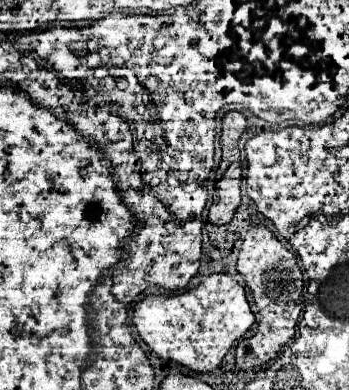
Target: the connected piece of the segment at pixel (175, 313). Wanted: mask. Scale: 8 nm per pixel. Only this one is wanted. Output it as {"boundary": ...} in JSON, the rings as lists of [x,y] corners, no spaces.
{"boundary":[[[212,273],[208,275],[198,287],[176,293],[176,295],[146,295],[142,301],[134,305],[134,315],[132,321],[136,325],[138,335],[142,341],[164,361],[174,361],[180,363],[194,373],[206,373],[212,371],[220,365],[228,349],[236,339],[240,339],[252,325],[254,325],[254,313],[250,311],[250,303],[246,299],[244,287],[230,275],[230,273]]]}

